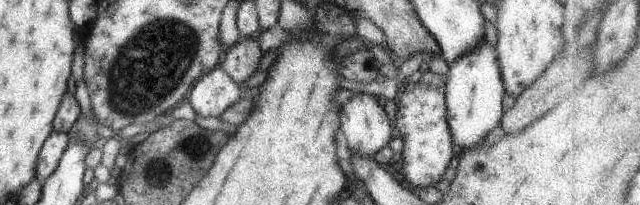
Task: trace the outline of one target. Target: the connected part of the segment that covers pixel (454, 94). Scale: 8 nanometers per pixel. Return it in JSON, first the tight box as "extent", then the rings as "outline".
{"extent":[444,38,505,150],"outline":[[[484,38],[474,45],[472,51],[462,53],[462,57],[447,65],[444,97],[451,141],[463,150],[470,149],[473,145],[480,145],[484,137],[500,124],[504,113],[502,97],[505,93],[495,47]]]}

